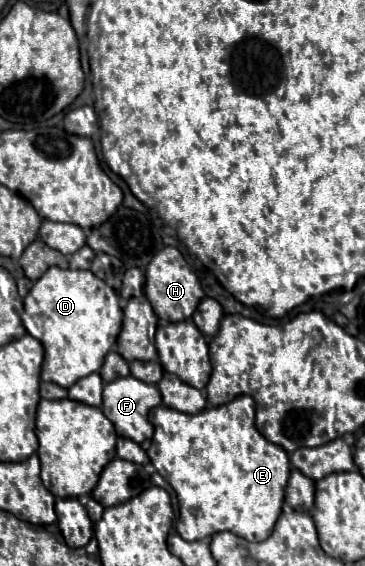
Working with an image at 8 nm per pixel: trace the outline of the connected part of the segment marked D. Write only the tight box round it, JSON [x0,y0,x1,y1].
[22,266,124,388]

